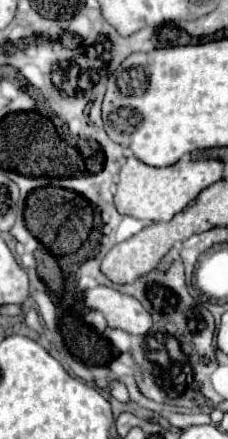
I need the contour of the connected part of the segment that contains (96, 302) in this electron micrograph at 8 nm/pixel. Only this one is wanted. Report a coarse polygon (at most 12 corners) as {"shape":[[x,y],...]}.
{"shape":[[107,286],[85,290],[85,304],[111,328],[145,334],[153,318],[137,298]]}

